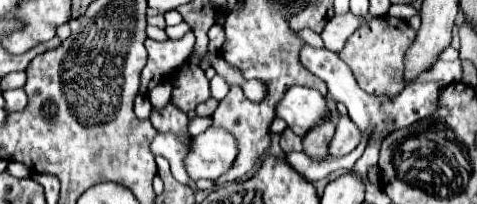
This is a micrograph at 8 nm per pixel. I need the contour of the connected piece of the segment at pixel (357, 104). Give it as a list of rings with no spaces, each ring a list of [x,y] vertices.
[[[305,45],[305,49],[301,51],[301,61],[303,61],[303,65],[313,75],[317,75],[319,79],[325,81],[325,85],[327,85],[329,95],[333,97],[333,101],[341,101],[347,107],[351,121],[359,127],[359,131],[363,135],[367,135],[367,143],[377,141],[379,137],[389,135],[389,133],[393,133],[397,129],[409,127],[411,123],[421,121],[425,117],[429,117],[431,113],[435,113],[435,109],[439,107],[439,95],[447,87],[445,81],[409,83],[397,97],[375,97],[375,95],[365,93],[357,85],[351,69],[349,69],[349,65],[345,61],[341,61],[339,55],[333,55],[327,49],[313,49],[311,45]]]

